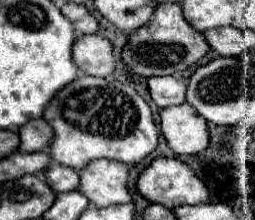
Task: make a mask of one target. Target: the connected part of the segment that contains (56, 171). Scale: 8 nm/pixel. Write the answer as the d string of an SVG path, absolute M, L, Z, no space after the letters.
M57 162L51 164L51 170L47 170L43 178L55 192L73 192L79 186L79 172Z

